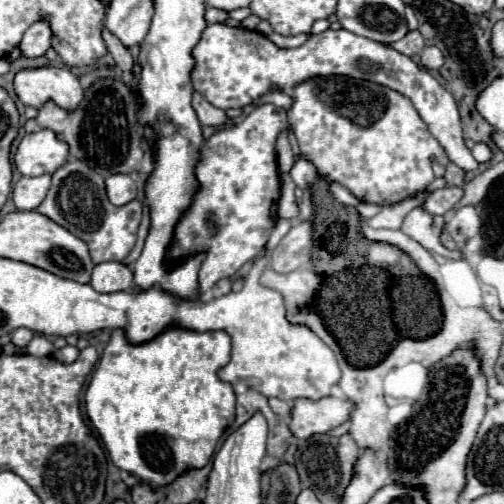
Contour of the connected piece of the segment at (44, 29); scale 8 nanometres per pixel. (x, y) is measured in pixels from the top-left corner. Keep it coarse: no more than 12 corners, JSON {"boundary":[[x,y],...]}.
{"boundary":[[34,22],[20,42],[22,54],[42,56],[52,46],[52,28]]}

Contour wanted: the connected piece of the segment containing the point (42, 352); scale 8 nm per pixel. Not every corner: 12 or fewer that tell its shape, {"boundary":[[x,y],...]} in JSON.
{"boundary":[[36,334],[26,352],[32,356],[50,356],[54,344]]}

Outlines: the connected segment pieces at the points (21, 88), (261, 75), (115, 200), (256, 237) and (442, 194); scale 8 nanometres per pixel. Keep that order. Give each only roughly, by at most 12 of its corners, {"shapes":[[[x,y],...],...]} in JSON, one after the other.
{"shapes":[[[42,66],[14,76],[18,98],[34,108],[54,100],[74,110],[84,96],[68,68]],[[210,24],[194,90],[220,110],[338,74],[414,102],[450,162],[478,168],[456,100],[386,44],[346,30],[278,48]],[[130,176],[106,178],[106,192],[114,206],[136,198]],[[254,108],[200,148],[200,190],[166,258],[206,256],[200,298],[266,248],[286,110]],[[440,188],[422,208],[432,216],[450,212],[462,198],[462,188]]]}

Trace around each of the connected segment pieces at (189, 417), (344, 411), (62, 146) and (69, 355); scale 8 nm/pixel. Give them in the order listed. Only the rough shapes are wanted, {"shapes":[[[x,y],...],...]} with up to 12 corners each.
{"shapes":[[[114,330],[84,402],[164,488],[234,422],[226,332]],[[350,398],[296,400],[290,430],[308,440],[352,418]],[[50,130],[22,138],[14,164],[22,176],[54,174],[68,156]],[[64,346],[52,354],[60,364],[78,358],[76,346]]]}

